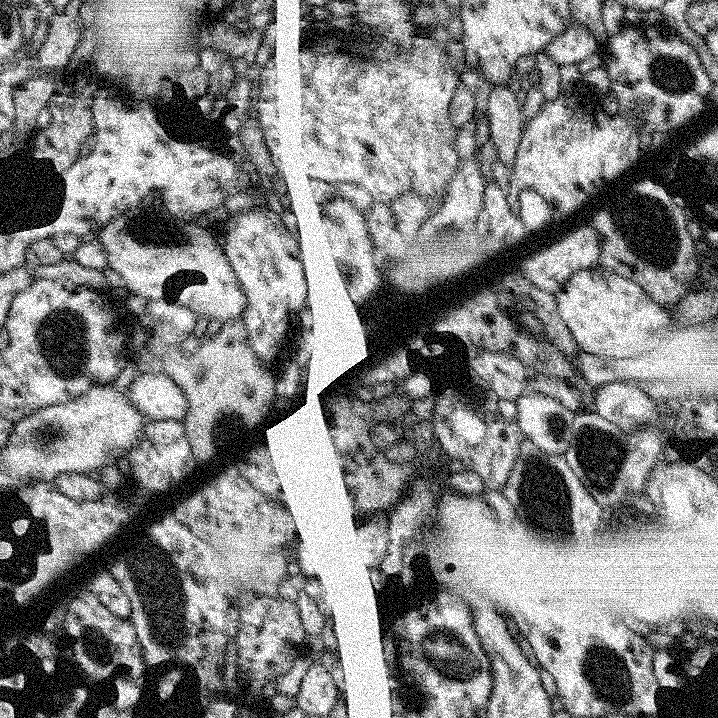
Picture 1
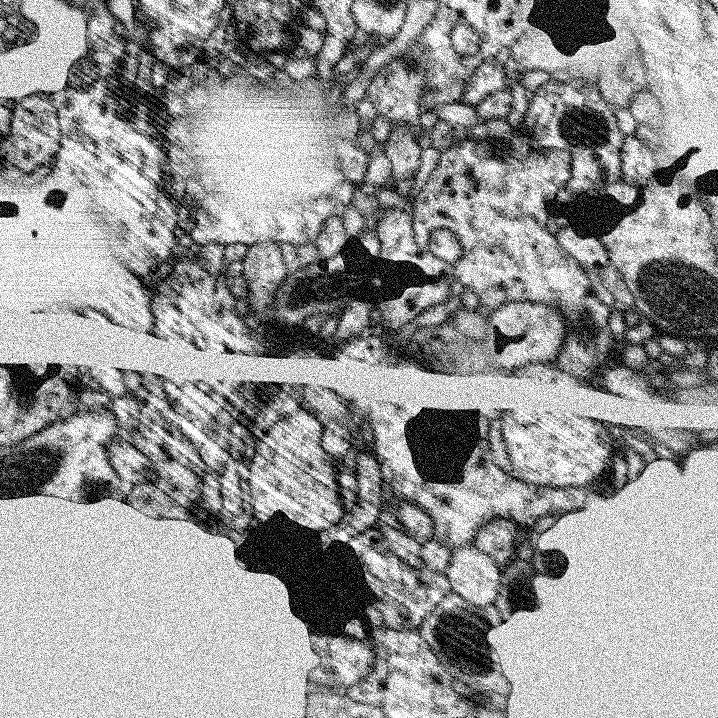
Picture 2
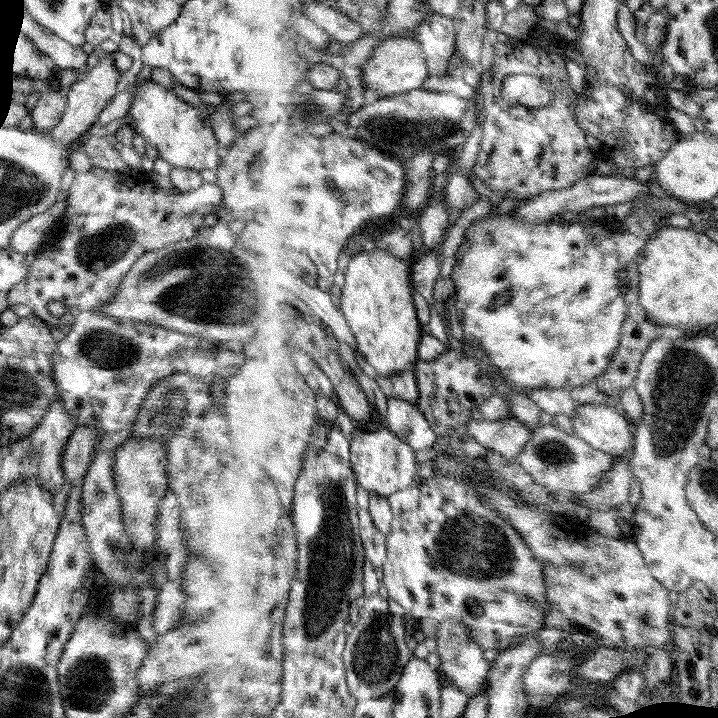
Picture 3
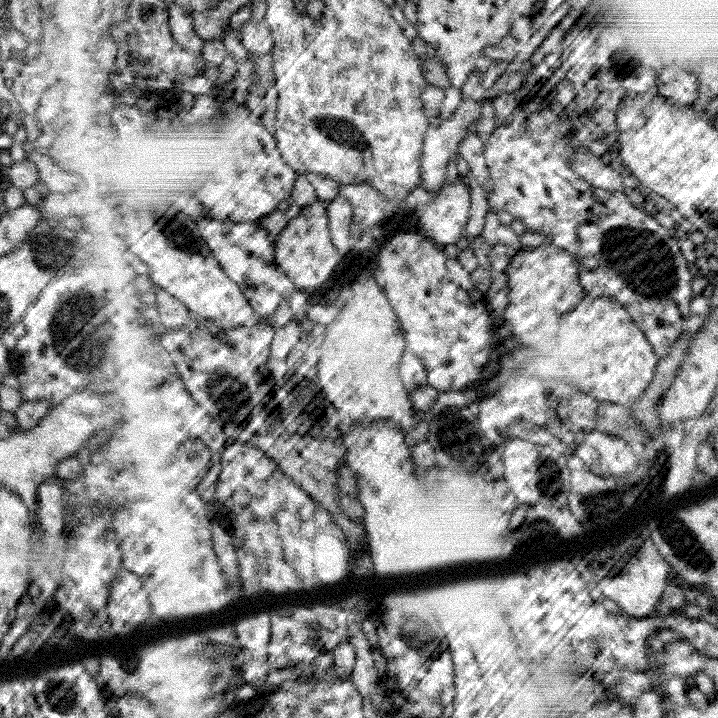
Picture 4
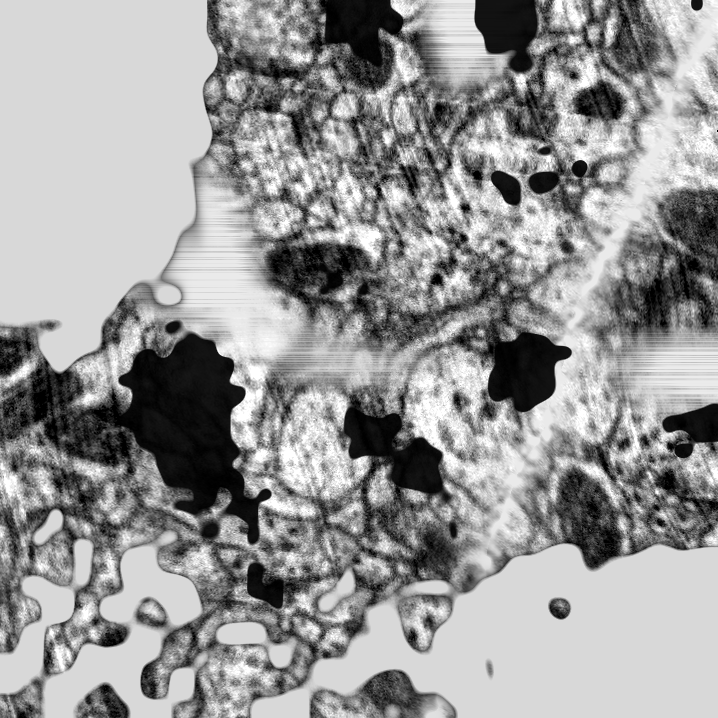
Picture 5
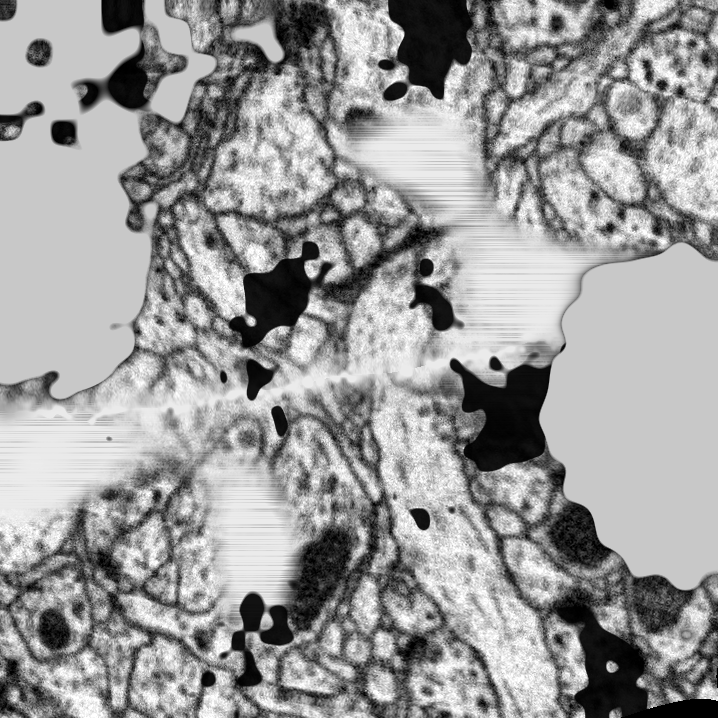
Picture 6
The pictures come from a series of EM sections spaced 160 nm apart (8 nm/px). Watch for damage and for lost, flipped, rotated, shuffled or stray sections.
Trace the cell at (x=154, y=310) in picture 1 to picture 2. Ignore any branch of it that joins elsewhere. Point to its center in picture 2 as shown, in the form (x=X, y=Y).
(x=108, y=377)

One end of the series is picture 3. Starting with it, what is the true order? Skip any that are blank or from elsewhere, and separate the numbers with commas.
3, 5, 2, 1, 4, 6

